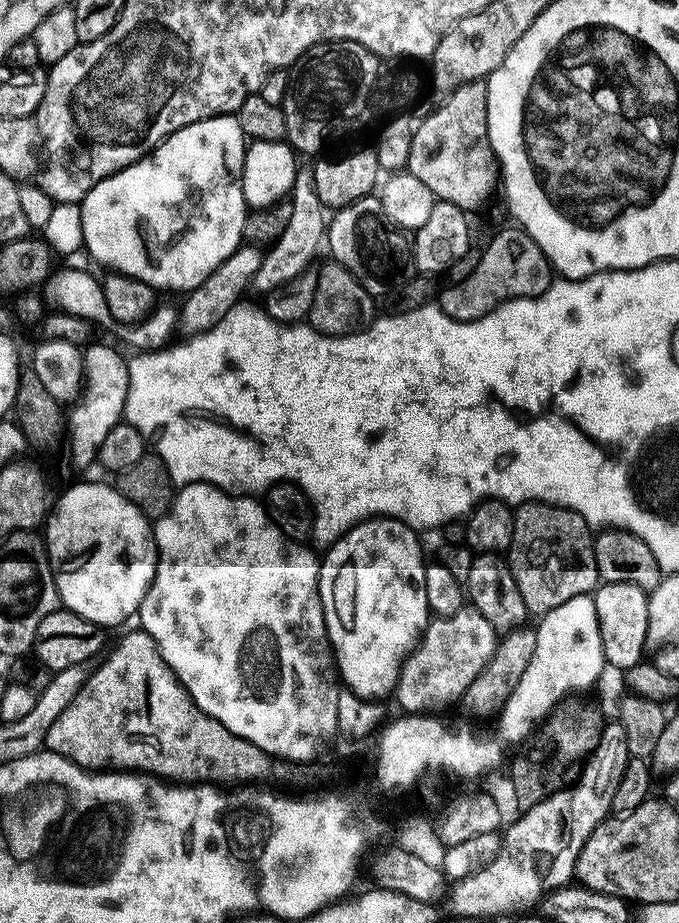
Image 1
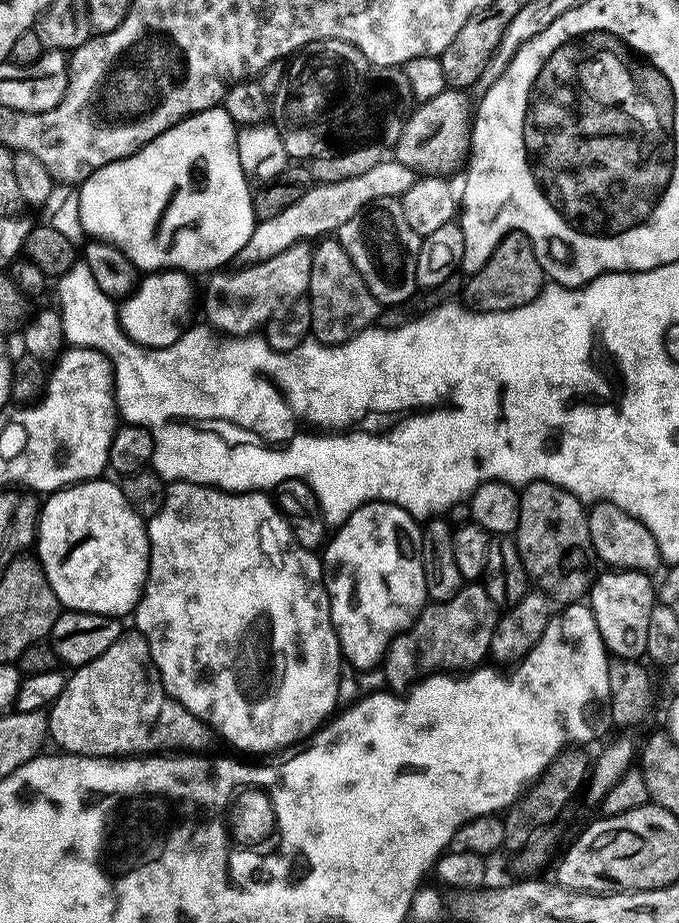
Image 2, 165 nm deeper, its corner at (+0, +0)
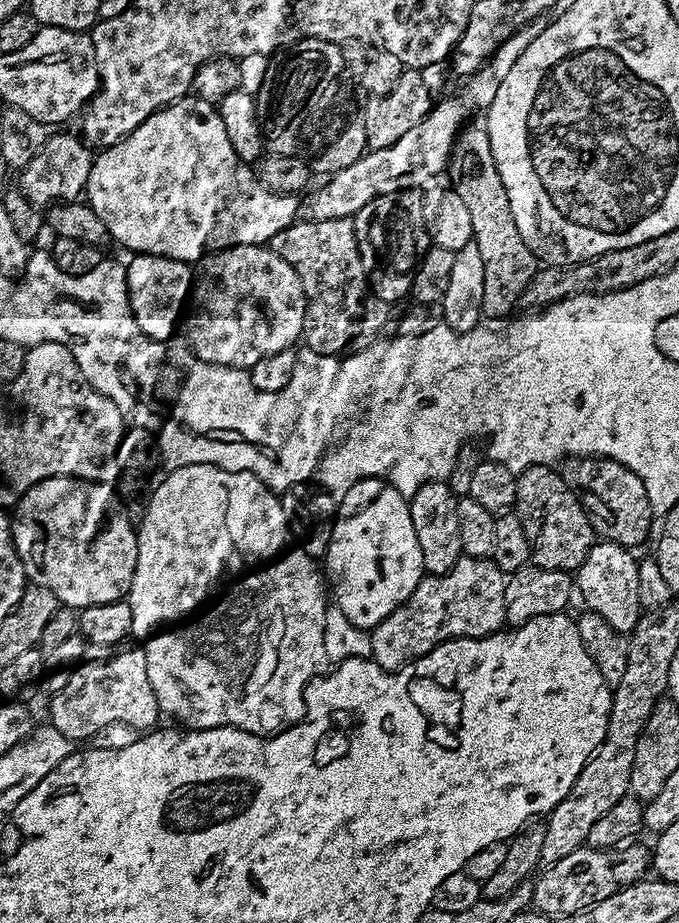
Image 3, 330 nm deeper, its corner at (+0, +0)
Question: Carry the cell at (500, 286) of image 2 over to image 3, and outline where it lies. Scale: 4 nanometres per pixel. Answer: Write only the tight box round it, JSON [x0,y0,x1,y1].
[446,123,538,320]

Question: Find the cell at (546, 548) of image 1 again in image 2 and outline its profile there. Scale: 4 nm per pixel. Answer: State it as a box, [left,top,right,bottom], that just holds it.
[514,480,594,606]

